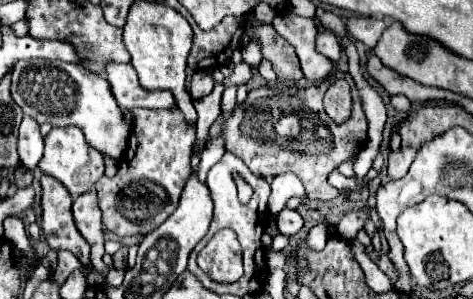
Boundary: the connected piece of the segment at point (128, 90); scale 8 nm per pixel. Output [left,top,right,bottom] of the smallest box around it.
[108,64,176,110]

